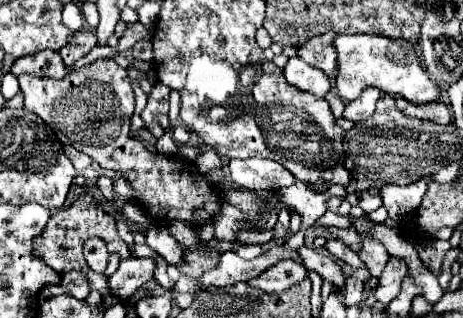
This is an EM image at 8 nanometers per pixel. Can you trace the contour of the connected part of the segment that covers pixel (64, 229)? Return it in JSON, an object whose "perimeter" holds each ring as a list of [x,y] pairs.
{"perimeter":[[[83,194],[73,204],[69,204],[67,208],[61,208],[61,210],[51,214],[51,220],[47,222],[47,228],[43,228],[43,232],[39,236],[35,236],[33,256],[41,258],[45,264],[49,264],[59,274],[67,274],[71,270],[89,272],[87,270],[87,262],[83,260],[83,246],[85,246],[85,242],[91,236],[103,238],[105,244],[107,244],[109,254],[115,254],[121,260],[129,260],[131,258],[131,250],[127,248],[127,244],[117,234],[113,216],[109,212],[105,212],[101,208],[101,200],[93,198],[91,194]]]}

